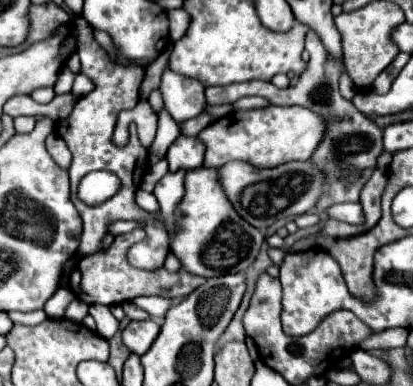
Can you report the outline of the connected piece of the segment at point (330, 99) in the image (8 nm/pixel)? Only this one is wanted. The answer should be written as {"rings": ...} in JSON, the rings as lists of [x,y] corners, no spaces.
{"rings":[[[311,30],[305,34],[305,50],[311,54],[309,66],[307,66],[305,74],[301,74],[301,78],[295,86],[277,88],[271,82],[247,82],[247,84],[211,86],[205,90],[205,96],[207,96],[207,104],[225,104],[225,102],[233,104],[245,96],[261,96],[261,98],[269,100],[271,104],[303,106],[303,108],[309,108],[311,112],[315,112],[317,116],[321,116],[325,120],[327,130],[325,130],[323,140],[319,142],[317,150],[311,156],[311,164],[315,164],[323,172],[325,186],[329,186],[335,180],[343,178],[349,168],[363,170],[363,168],[375,166],[375,160],[383,150],[381,128],[375,122],[367,120],[367,116],[359,114],[359,110],[355,110],[355,106],[339,94],[337,82],[339,82],[339,70],[343,70],[343,64],[331,60],[327,50],[323,50],[323,44],[319,42],[319,36]]]}

